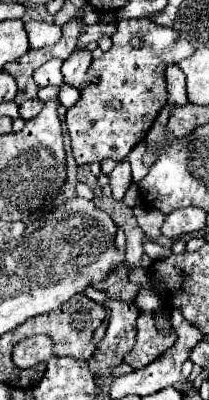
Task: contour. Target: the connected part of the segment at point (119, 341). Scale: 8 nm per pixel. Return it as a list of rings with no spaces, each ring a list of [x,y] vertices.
[[[89,287],[85,291],[93,301],[109,307],[113,311],[113,327],[107,327],[107,333],[101,345],[89,359],[89,369],[95,379],[107,379],[117,365],[123,363],[123,355],[133,347],[135,341],[135,319],[139,309],[133,303],[119,303],[107,297],[107,293]]]

